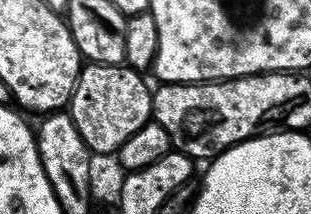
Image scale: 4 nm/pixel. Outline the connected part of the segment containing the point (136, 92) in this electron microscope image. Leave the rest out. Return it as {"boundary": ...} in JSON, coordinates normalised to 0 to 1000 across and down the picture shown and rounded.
{"boundary":[[[328,299],[267,313],[251,397],[238,407],[238,444],[225,453],[219,519],[244,570],[244,589],[270,626],[286,598],[318,598],[334,631],[354,636],[357,678],[395,673],[463,570],[457,542],[457,430],[437,397],[350,393],[350,374],[379,374],[392,336],[373,304],[338,318]]]}

